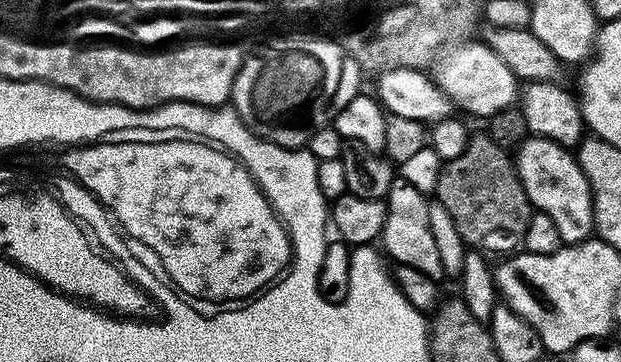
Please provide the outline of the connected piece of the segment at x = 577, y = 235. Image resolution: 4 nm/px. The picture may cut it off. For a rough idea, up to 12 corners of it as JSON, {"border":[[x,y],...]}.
{"border":[[528,135],[513,163],[535,212],[564,245],[595,232],[578,159]]}

